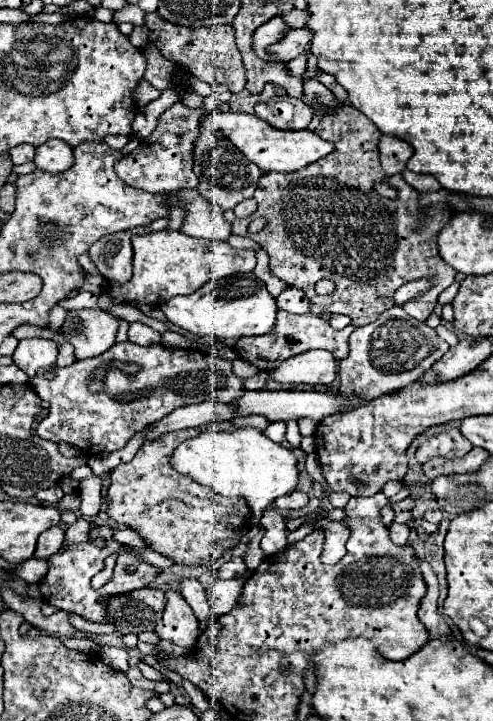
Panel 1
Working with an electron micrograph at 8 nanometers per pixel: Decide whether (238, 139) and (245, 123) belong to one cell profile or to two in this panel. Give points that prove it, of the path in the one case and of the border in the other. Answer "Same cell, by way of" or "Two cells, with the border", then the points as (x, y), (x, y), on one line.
Same cell, by way of (245, 131)

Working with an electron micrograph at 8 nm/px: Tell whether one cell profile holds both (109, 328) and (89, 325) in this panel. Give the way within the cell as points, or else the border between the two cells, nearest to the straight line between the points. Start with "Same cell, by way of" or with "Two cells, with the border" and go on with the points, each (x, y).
Same cell, by way of (100, 331)

